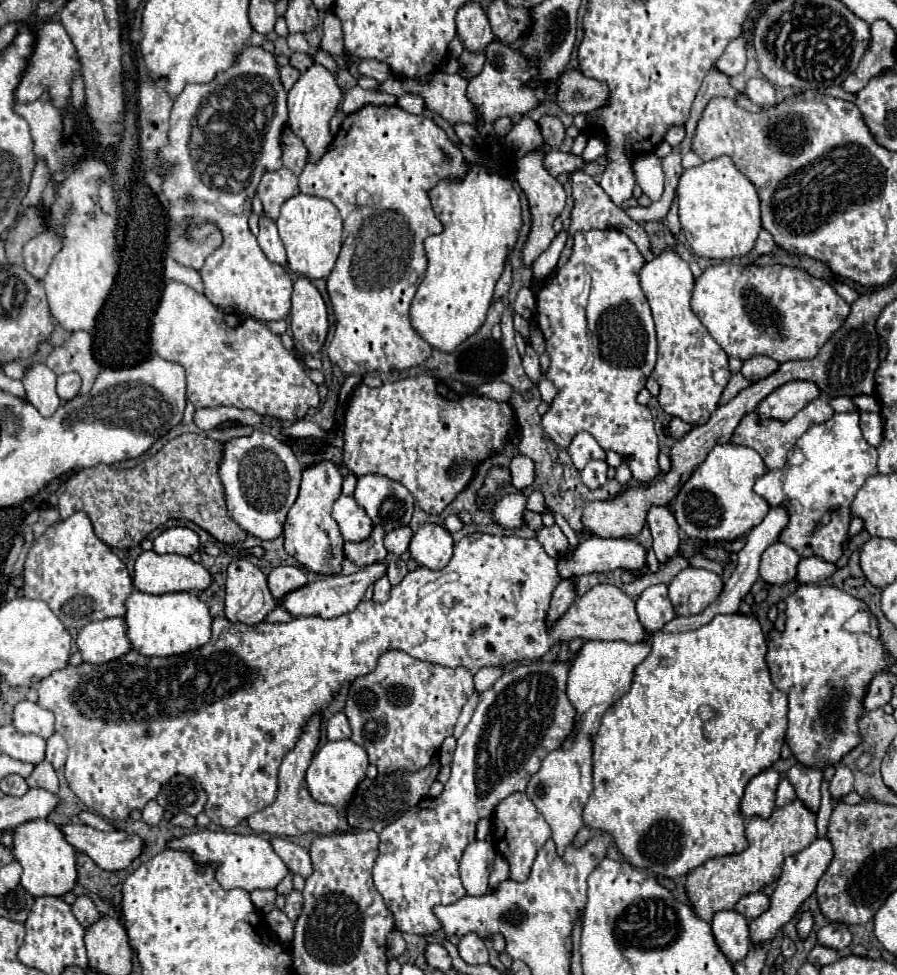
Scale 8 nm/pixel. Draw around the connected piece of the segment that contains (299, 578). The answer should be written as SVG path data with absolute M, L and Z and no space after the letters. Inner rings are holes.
M278 566L268 574L268 588L276 600L296 588L302 588L306 582L306 572L298 566Z

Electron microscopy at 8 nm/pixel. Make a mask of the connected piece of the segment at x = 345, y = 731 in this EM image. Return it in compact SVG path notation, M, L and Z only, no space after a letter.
M338 712L338 714L334 714L328 720L326 734L328 734L328 740L344 740L344 738L350 738L350 726L348 726L348 718L346 718L344 712Z

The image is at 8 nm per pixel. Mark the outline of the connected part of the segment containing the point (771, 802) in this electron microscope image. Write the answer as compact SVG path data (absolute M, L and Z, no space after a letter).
M772 768L760 772L754 776L742 796L740 810L746 818L758 816L758 818L770 818L776 808L776 788L780 782L780 774Z

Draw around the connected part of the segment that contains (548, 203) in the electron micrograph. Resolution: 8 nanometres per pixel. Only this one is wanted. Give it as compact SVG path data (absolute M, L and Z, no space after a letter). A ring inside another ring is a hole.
M532 150L532 152L524 154L520 160L516 160L514 176L516 176L516 182L522 186L522 190L526 192L528 202L530 202L530 212L532 212L532 232L528 236L528 242L524 246L524 256L522 256L524 264L530 266L556 238L552 224L554 224L554 218L560 216L560 212L564 210L566 192L564 192L562 184L544 168L544 152L540 152L540 150Z

